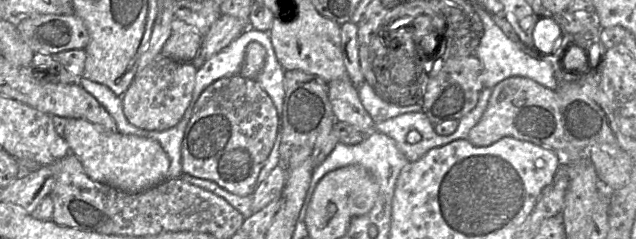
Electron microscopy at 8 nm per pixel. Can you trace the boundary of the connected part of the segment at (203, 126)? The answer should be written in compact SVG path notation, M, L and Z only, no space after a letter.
M240 74L223 77L201 93L193 108L182 140L182 170L193 177L213 181L233 194L251 196L257 187L258 175L274 146L277 129L276 107L256 80Z

